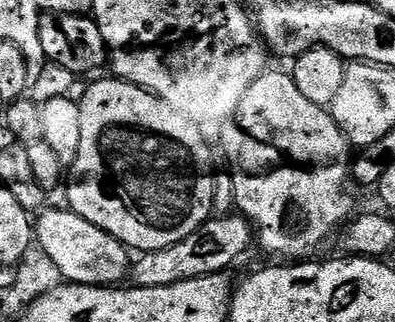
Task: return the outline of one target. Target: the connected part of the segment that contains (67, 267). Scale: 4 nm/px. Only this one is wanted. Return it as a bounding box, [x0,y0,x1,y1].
[34,208,131,287]

